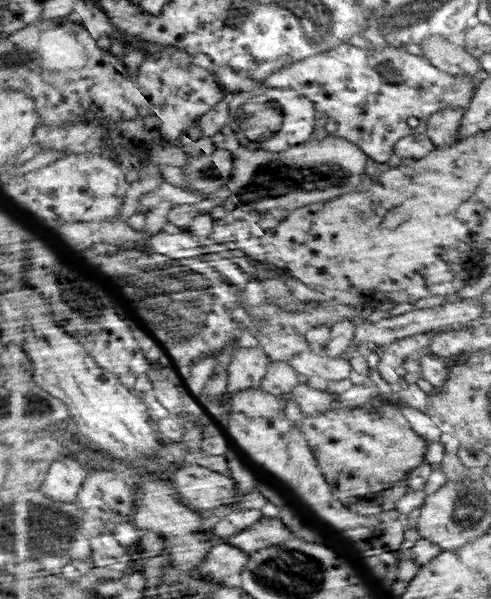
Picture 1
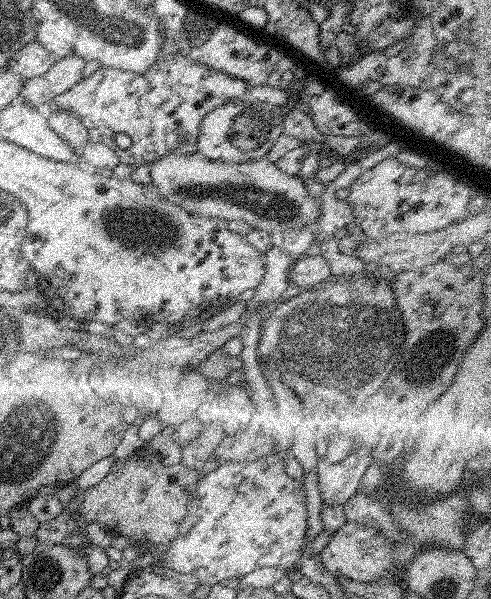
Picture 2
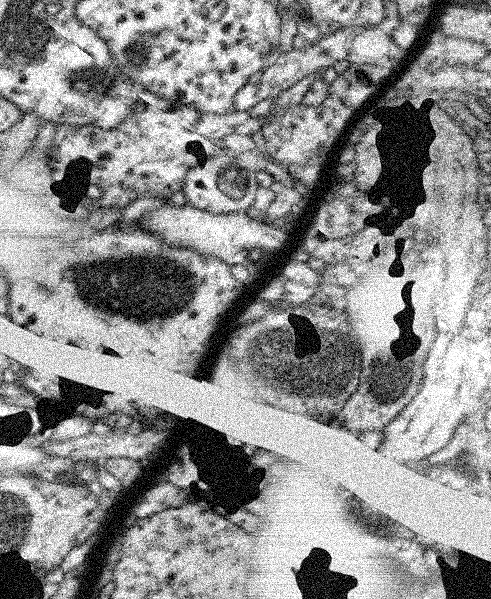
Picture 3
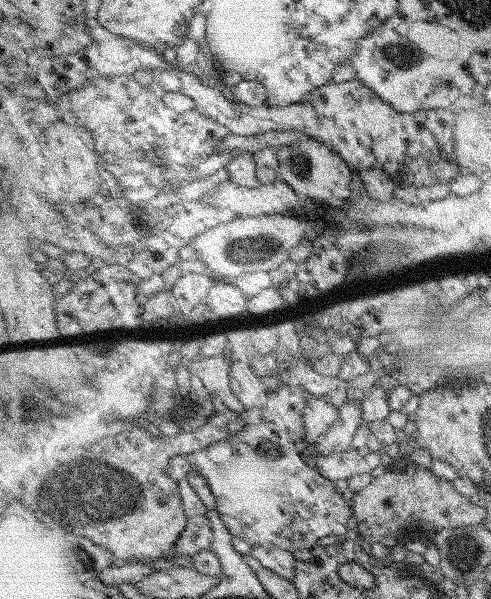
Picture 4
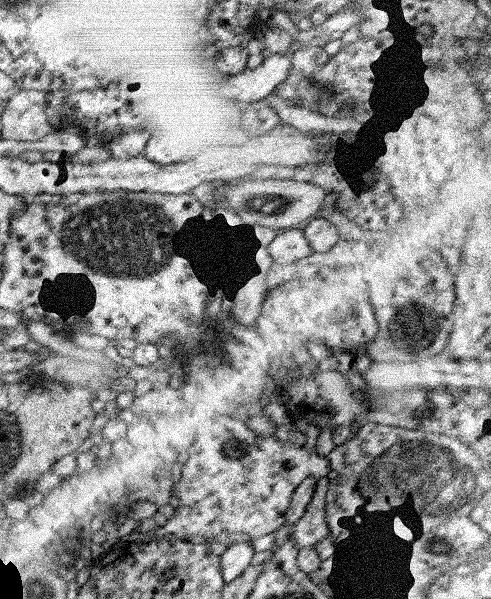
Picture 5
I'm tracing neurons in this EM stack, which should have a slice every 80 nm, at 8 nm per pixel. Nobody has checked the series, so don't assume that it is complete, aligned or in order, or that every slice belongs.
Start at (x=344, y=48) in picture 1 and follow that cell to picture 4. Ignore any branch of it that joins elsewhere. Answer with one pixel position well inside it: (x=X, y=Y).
(x=363, y=130)

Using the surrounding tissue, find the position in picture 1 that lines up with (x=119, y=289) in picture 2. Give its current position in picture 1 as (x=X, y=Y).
(x=396, y=271)

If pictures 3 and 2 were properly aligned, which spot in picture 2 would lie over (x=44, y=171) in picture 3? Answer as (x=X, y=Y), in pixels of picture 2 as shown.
(x=80, y=114)

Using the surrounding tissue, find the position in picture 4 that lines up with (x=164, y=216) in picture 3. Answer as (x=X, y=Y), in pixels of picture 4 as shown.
(x=371, y=204)

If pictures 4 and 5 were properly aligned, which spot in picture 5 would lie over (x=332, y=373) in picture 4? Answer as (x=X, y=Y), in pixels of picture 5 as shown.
(x=162, y=362)

